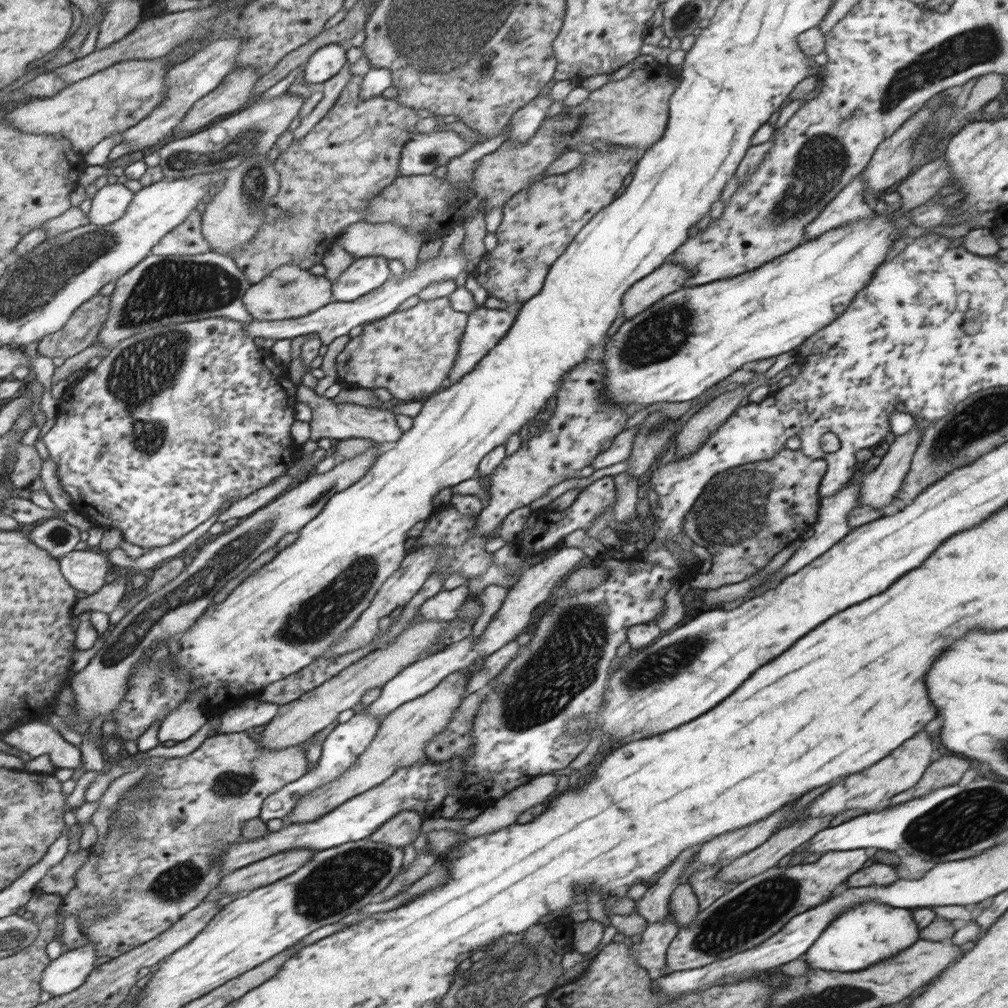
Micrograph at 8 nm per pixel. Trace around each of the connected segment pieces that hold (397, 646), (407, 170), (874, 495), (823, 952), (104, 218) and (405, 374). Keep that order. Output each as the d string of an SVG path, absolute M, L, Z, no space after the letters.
M421 620L412 624L406 632L397 635L391 645L371 651L315 690L305 693L289 704L281 705L278 715L265 725L264 731L260 734L262 739L258 740L258 744L264 746L266 750L280 751L307 742L311 736L333 724L339 718L337 714L345 712L347 708L361 701L362 694L367 689L381 688L402 668L415 662L423 651L427 651L427 647L440 643L440 634L448 627L446 624L447 621L443 620Z
M450 130L417 134L402 150L399 174L403 176L429 174L437 166L446 165L451 157L458 157L470 149L471 145L483 139L487 137L478 134L475 142L468 143Z
M917 425L894 438L879 465L863 477L859 487L859 505L873 507L877 512L891 509L891 499L895 498L910 470L919 440Z
M875 901L860 902L836 916L801 959L809 965L809 969L855 972L893 956L895 952L911 946L915 940L917 926L913 924L907 908L885 906Z
M115 183L101 187L92 199L88 213L90 222L105 226L113 224L125 216L136 192L131 192L123 183Z
M441 297L420 300L407 310L370 322L358 336L349 339L336 357L337 378L348 388L386 388L399 400L429 395L449 376L467 320L469 314L456 311L448 297Z

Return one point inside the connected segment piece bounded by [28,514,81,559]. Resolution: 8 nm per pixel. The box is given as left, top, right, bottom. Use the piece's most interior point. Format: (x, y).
(56, 536)

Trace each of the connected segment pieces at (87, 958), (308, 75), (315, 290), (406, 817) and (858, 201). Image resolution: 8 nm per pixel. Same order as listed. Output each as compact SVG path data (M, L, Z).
M89 943L87 946L66 952L61 958L52 960L51 965L41 977L42 990L54 996L71 994L86 984L91 973L96 970L97 950Z
M339 44L325 46L317 50L305 64L303 79L312 88L321 87L321 84L339 74L347 63L345 48Z
M284 264L261 282L251 285L244 302L256 320L282 321L301 318L322 309L331 303L331 296L334 296L332 280L313 275L309 269L305 270L299 265Z
M401 810L380 824L368 837L373 842L403 848L417 838L422 820L415 811Z
M862 176L853 177L822 209L821 212L805 225L802 240L814 240L828 230L839 228L856 219L873 218L874 212L868 203L863 201L866 188Z

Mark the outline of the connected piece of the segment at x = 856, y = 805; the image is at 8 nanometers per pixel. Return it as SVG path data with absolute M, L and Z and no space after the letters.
M921 732L921 734L913 736L882 760L876 762L875 766L868 766L869 770L863 770L863 774L851 774L851 778L842 779L826 791L821 792L810 803L807 803L802 818L835 816L845 810L865 810L866 813L879 810L879 802L903 793L904 790L913 787L921 780L925 768L928 768L931 748L933 748L933 744L927 733Z

